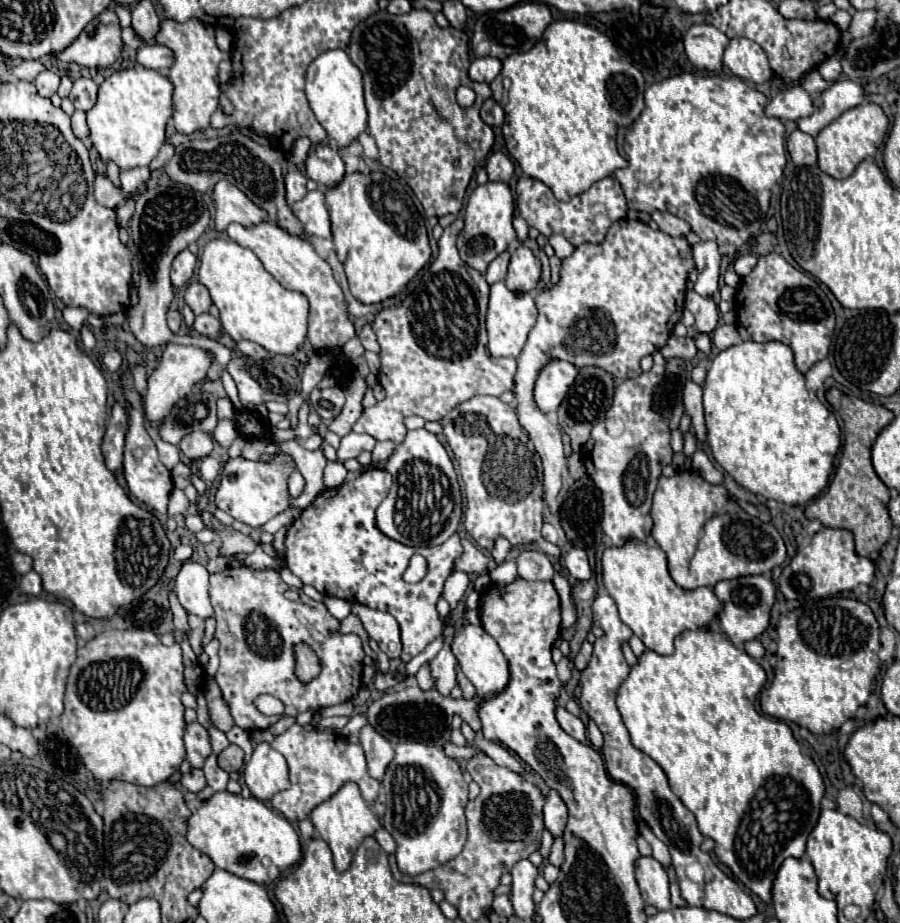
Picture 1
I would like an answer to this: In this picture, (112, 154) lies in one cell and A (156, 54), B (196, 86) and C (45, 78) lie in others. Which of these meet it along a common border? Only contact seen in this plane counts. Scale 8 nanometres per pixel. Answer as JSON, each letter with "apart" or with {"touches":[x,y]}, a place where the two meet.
{"A":{"touches":[150,67]},"B":{"touches":[171,93]},"C":"apart"}

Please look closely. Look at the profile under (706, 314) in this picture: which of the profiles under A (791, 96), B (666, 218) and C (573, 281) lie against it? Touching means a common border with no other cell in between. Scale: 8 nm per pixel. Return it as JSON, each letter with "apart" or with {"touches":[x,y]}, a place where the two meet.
{"A":"apart","B":"apart","C":{"touches":[684,298]}}

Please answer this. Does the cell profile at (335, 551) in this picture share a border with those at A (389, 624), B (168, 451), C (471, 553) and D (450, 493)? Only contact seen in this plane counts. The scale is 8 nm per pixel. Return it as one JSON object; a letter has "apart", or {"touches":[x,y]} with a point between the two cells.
{"A":{"touches":[391,615]},"B":"apart","C":{"touches":[459,554]},"D":{"touches":[395,539]}}

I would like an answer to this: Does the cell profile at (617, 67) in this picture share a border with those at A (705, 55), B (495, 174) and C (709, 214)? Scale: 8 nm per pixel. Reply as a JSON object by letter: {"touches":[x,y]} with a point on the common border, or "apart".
{"A":"apart","B":{"touches":[511,158]},"C":{"touches":[625,126]}}

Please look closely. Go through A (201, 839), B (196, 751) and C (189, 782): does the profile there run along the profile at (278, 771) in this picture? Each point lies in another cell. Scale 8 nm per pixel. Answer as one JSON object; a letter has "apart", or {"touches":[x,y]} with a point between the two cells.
{"A":{"touches":[260,799]},"B":"apart","C":"apart"}

